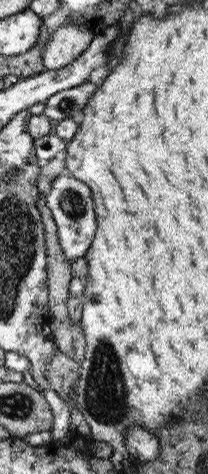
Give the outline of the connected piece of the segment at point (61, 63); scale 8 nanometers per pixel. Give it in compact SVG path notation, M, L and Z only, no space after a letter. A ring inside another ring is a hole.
M62 25L55 30L43 48L43 65L47 70L59 71L73 63L93 41L95 32L84 25Z

